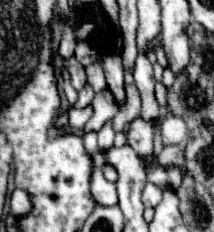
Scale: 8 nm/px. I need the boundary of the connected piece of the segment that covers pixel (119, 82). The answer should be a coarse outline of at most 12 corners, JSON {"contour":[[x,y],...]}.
{"contour":[[118,55],[100,59],[107,87],[118,105],[126,103],[124,67]]}

